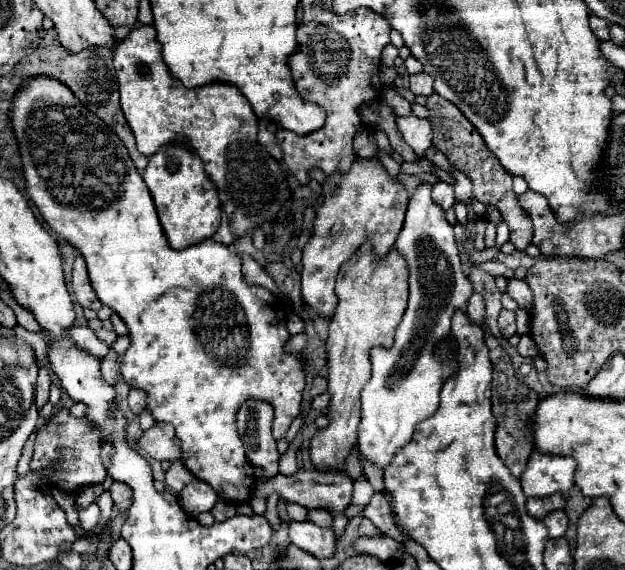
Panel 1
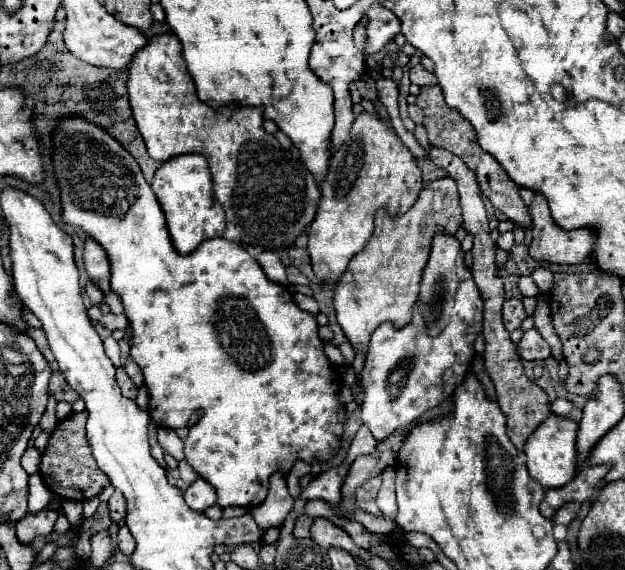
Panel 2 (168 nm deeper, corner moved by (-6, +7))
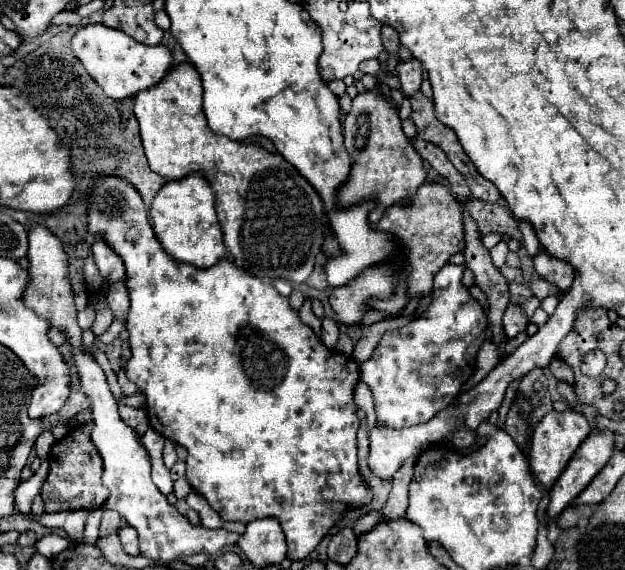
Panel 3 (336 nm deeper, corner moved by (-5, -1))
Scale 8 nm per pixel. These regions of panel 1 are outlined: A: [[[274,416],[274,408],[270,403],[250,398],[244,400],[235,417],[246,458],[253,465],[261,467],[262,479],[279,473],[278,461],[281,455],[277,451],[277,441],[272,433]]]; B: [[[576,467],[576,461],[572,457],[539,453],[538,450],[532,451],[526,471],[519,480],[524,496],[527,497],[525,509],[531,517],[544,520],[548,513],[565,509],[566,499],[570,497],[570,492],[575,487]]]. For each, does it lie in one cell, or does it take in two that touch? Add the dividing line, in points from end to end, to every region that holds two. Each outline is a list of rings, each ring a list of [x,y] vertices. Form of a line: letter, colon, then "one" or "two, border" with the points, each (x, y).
A: one
B: two, border (527, 498), (548, 496), (556, 493), (565, 499)

